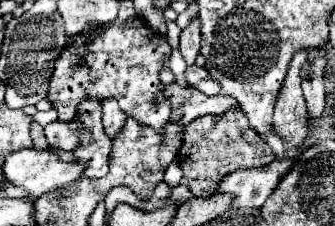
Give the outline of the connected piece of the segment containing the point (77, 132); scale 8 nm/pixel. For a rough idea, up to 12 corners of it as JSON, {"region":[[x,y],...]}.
{"region":[[74,122],[46,124],[50,148],[74,152],[92,142]]}

